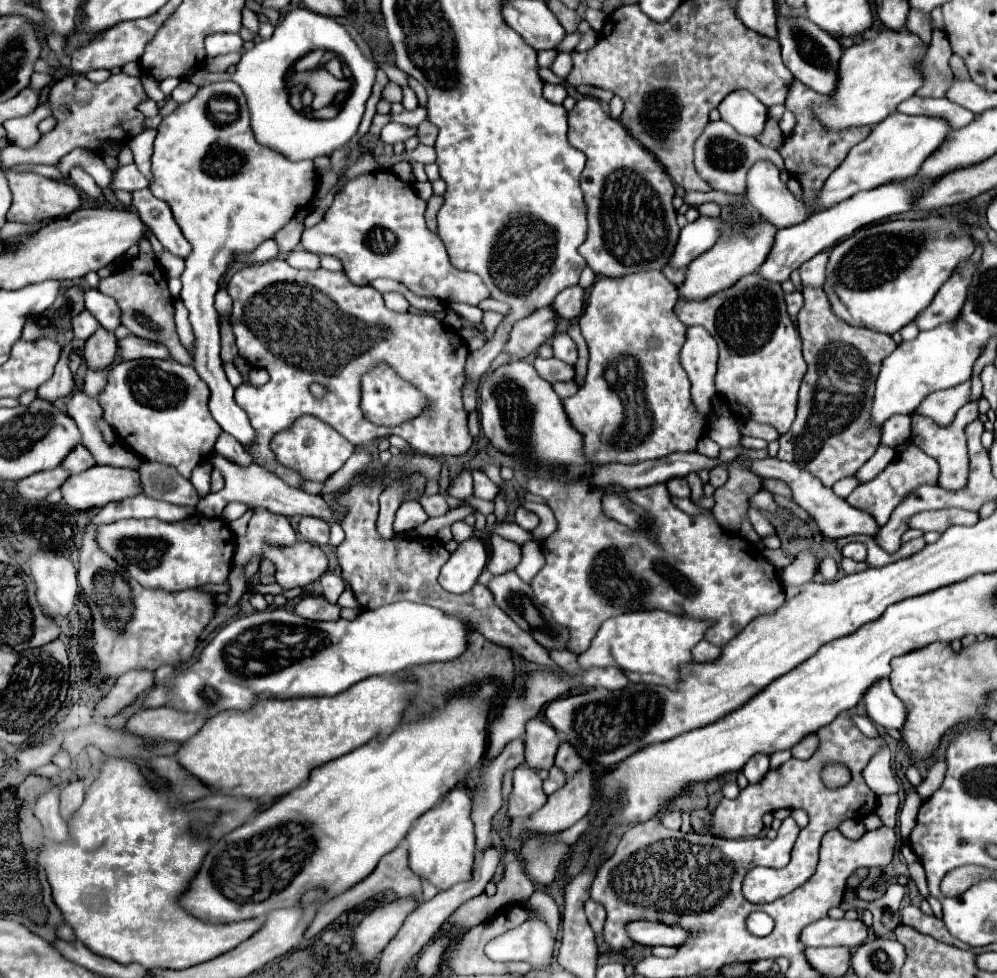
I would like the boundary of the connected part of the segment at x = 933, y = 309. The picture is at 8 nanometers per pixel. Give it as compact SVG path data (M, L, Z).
M969 260L959 264L955 274L937 292L931 306L925 312L921 312L921 316L915 320L921 330L935 328L941 322L949 322L959 316L961 306L965 304L965 298L967 298L967 288L971 284L973 272L975 272L975 266Z

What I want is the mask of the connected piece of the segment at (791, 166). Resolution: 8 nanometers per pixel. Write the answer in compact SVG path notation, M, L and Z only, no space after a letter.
M795 80L789 88L789 96L785 100L785 108L791 110L797 118L797 124L793 128L793 132L789 136L785 136L783 144L779 146L779 154L783 156L785 160L785 168L799 180L801 188L803 188L803 200L805 204L813 206L817 194L821 192L825 180L829 178L829 174L847 158L849 150L859 144L861 140L865 140L871 132L869 126L855 126L855 128L849 128L849 130L827 130L823 128L821 124L817 124L817 118L815 118L815 108L811 104L821 106L821 104L829 104L831 100L827 96L821 96L817 92L813 92L811 88L807 88L805 84L801 84L799 80Z

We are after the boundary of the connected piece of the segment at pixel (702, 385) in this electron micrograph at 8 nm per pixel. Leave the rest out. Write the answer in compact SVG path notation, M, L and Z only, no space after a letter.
M687 328L685 344L679 352L679 362L691 380L691 394L695 408L713 422L711 416L711 398L717 394L715 390L715 370L717 370L717 342L713 336L701 328Z

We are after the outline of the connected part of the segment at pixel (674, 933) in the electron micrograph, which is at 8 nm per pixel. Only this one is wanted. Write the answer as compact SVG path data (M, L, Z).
M647 920L627 924L627 932L629 932L631 940L645 944L645 946L681 946L687 940L691 940L693 936L697 936L695 932L683 930L679 926L647 922Z

